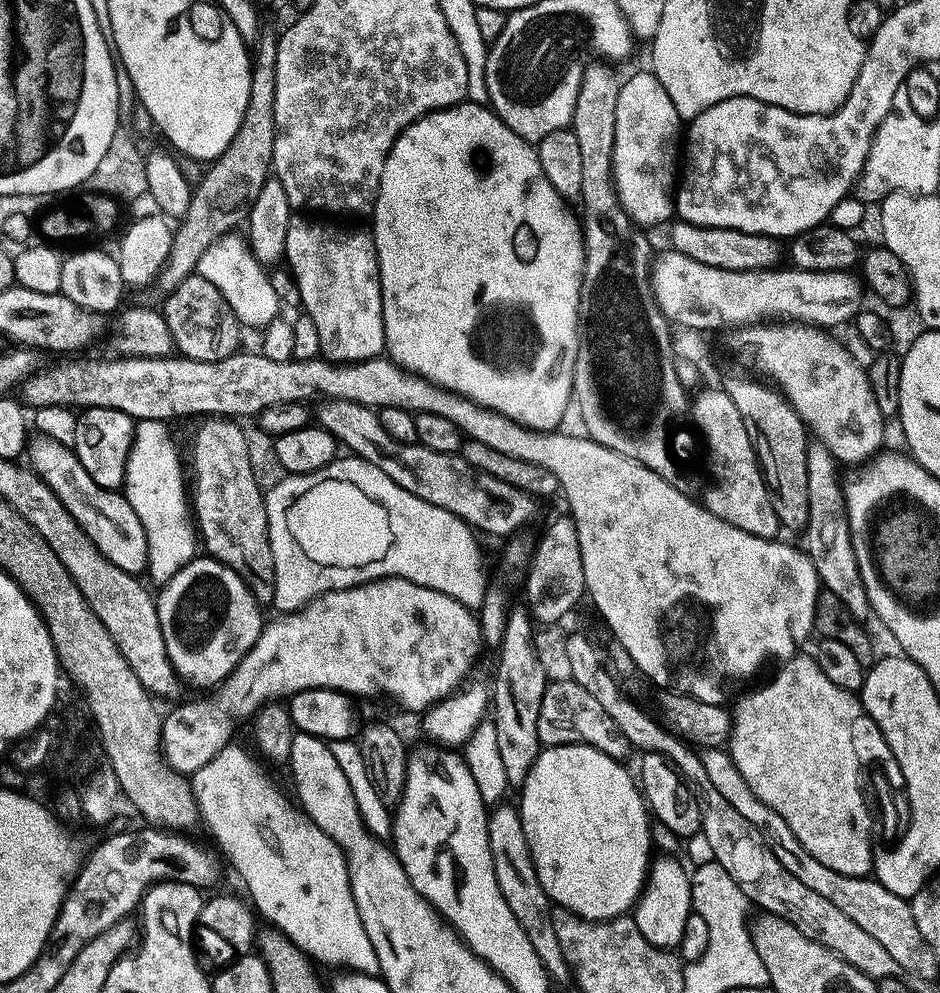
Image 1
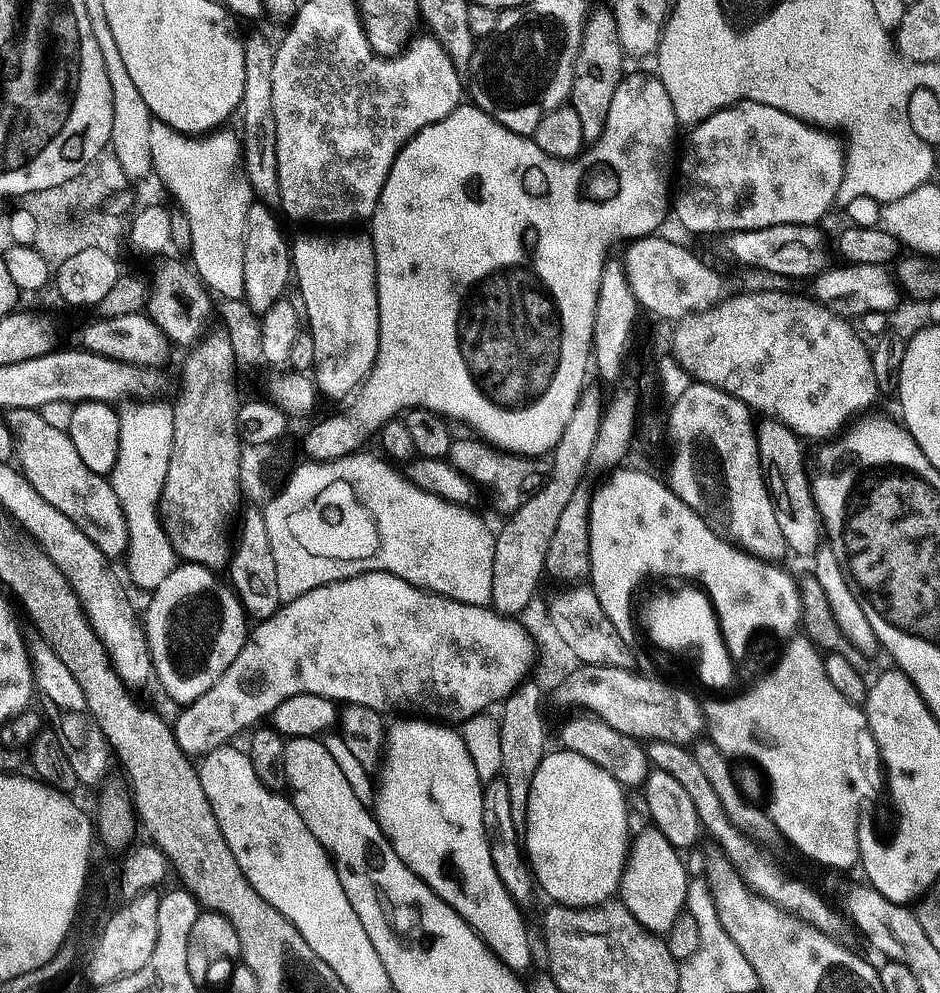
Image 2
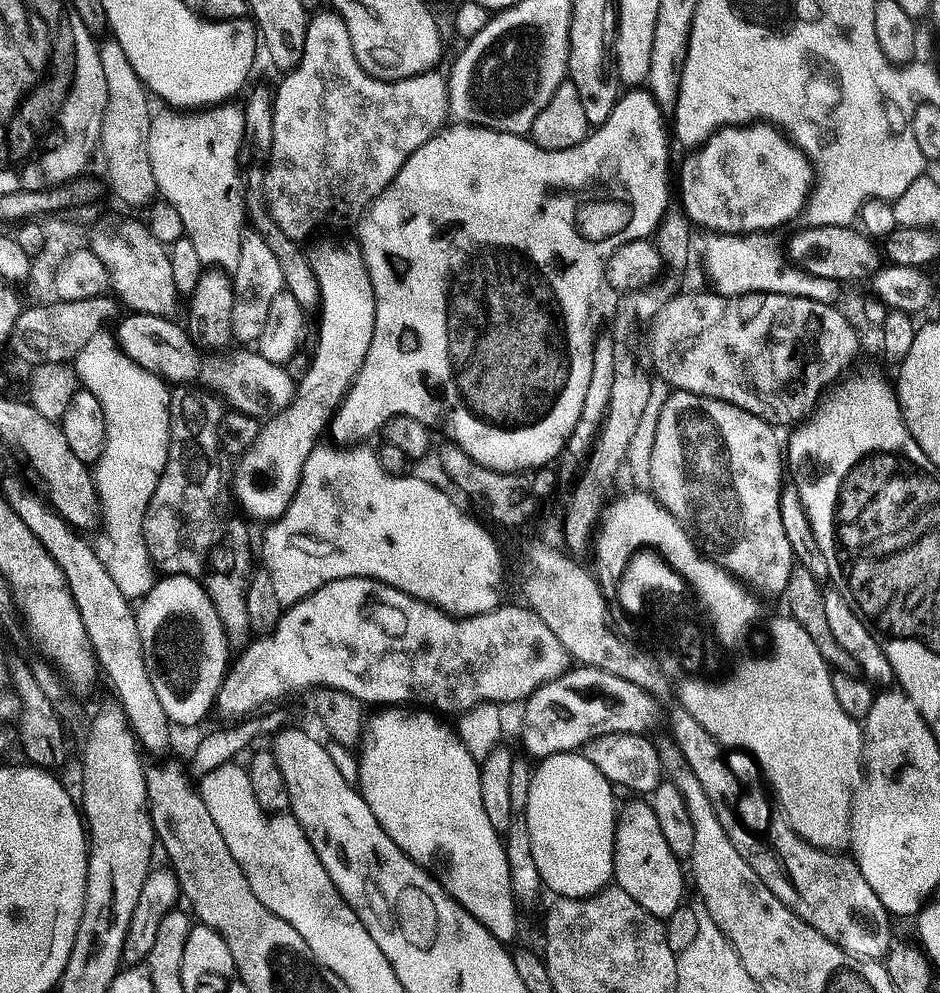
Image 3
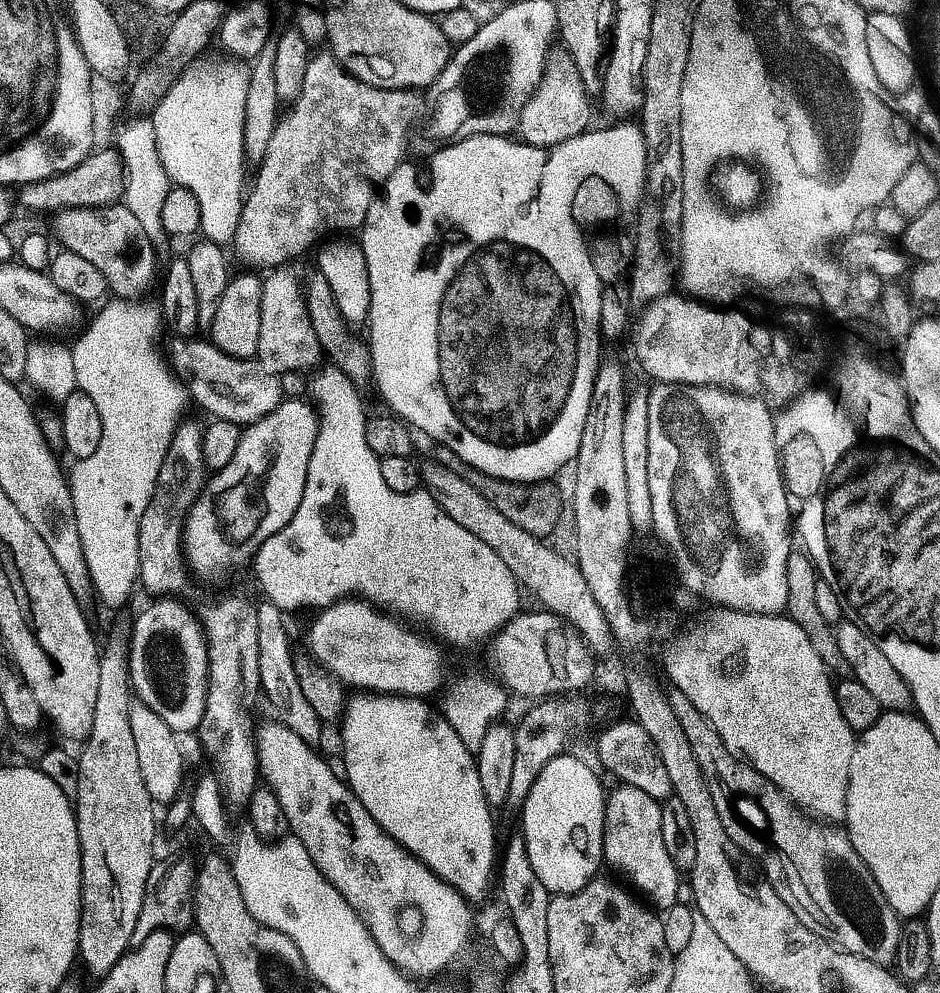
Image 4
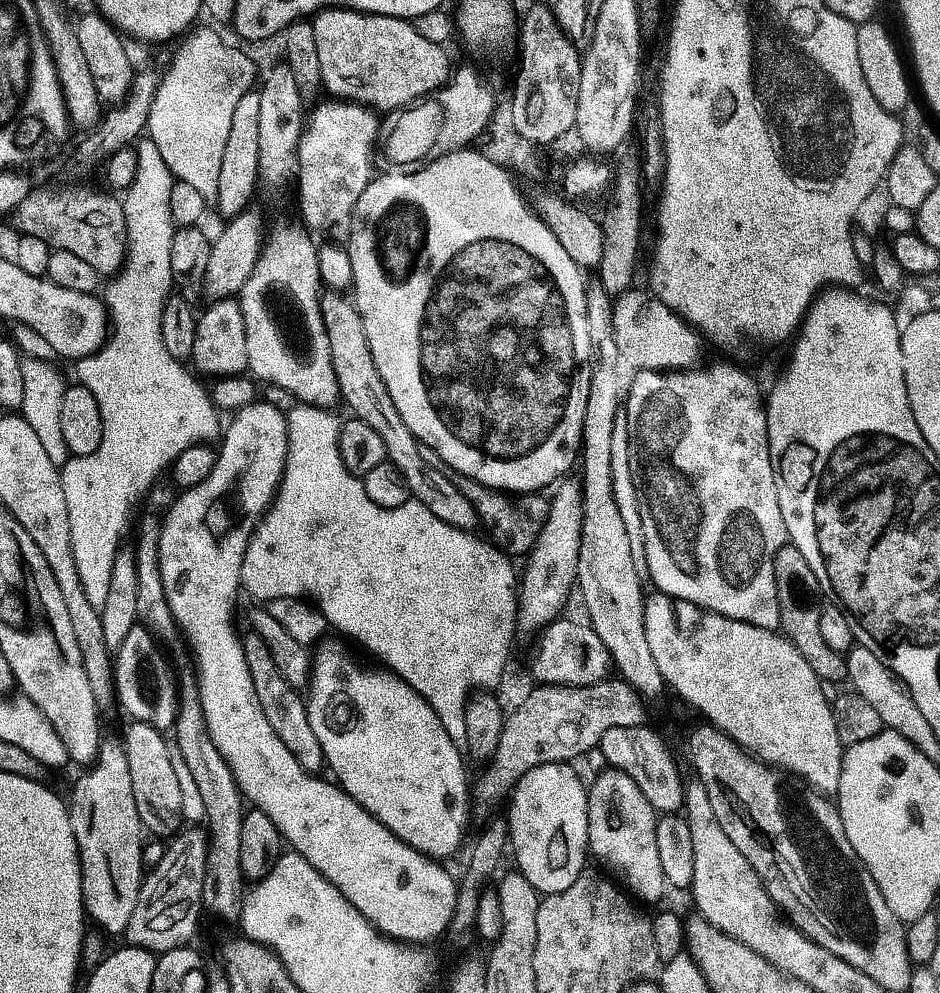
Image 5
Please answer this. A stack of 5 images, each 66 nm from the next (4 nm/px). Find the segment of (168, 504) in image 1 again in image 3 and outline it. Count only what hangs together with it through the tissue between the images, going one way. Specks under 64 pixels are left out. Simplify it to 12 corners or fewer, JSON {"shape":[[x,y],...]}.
{"shape":[[108,334],[75,359],[102,402],[94,547],[125,598],[158,579],[144,537],[172,392]]}

